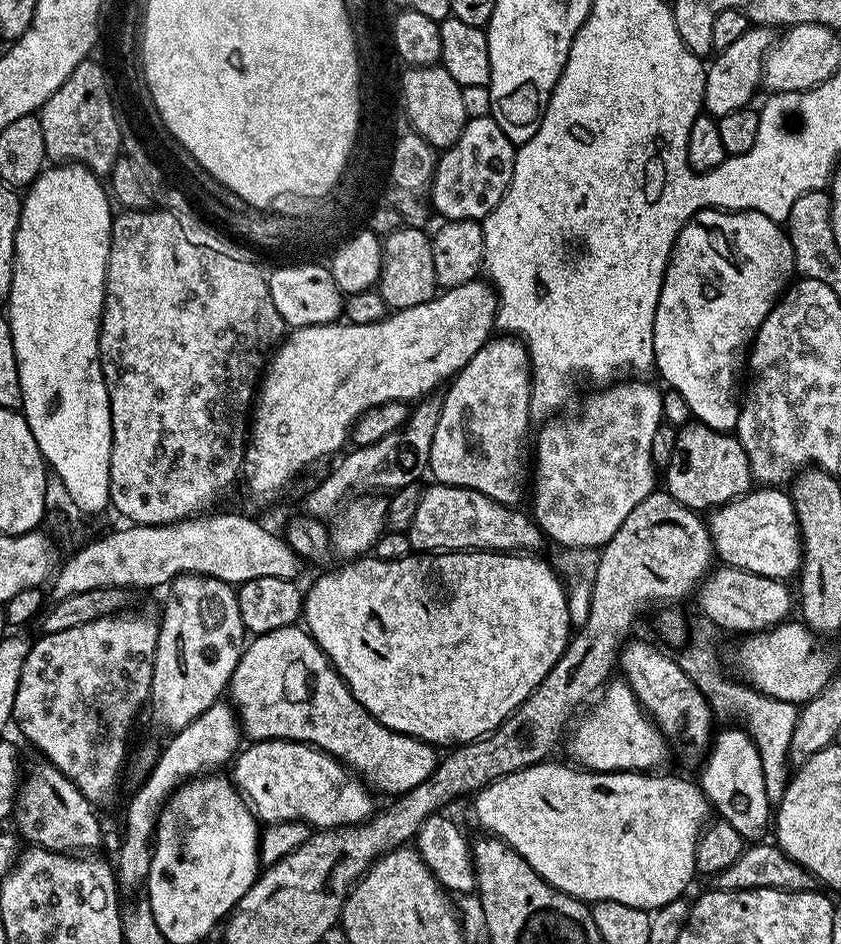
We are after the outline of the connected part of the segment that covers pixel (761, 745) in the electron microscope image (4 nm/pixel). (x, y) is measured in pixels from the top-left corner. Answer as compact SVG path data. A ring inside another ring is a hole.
M702 614L691 617L689 639L677 655L679 665L687 671L687 676L699 692L707 698L709 706L717 717L732 718L755 743L762 761L762 772L765 778L766 794L770 800L779 800L790 782L790 764L788 752L794 726L797 725L799 707L795 704L782 702L780 699L770 698L761 694L751 685L732 680L721 668L722 660L714 640L720 629Z

